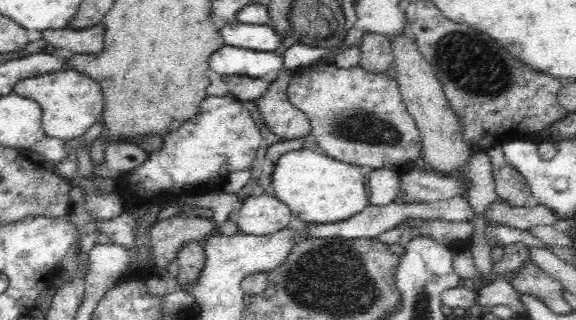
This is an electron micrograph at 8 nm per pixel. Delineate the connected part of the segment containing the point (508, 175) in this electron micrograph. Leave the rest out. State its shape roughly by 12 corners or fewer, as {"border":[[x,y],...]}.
{"border":[[500,145],[486,153],[497,199],[525,207],[531,194],[523,175],[507,163]]}

